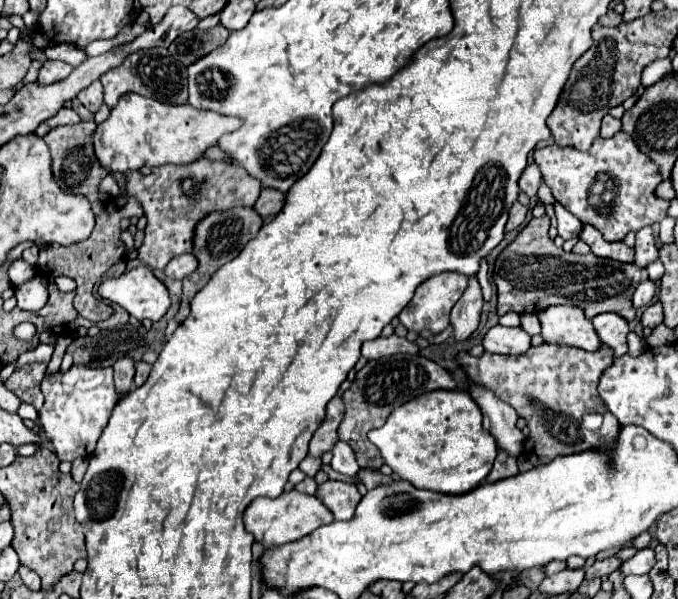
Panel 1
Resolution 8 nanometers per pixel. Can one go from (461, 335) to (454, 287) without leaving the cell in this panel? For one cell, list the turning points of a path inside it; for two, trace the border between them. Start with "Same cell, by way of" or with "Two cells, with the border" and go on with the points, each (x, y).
Two cells, with the border (451, 325), (450, 315), (452, 309), (466, 292), (469, 278)

